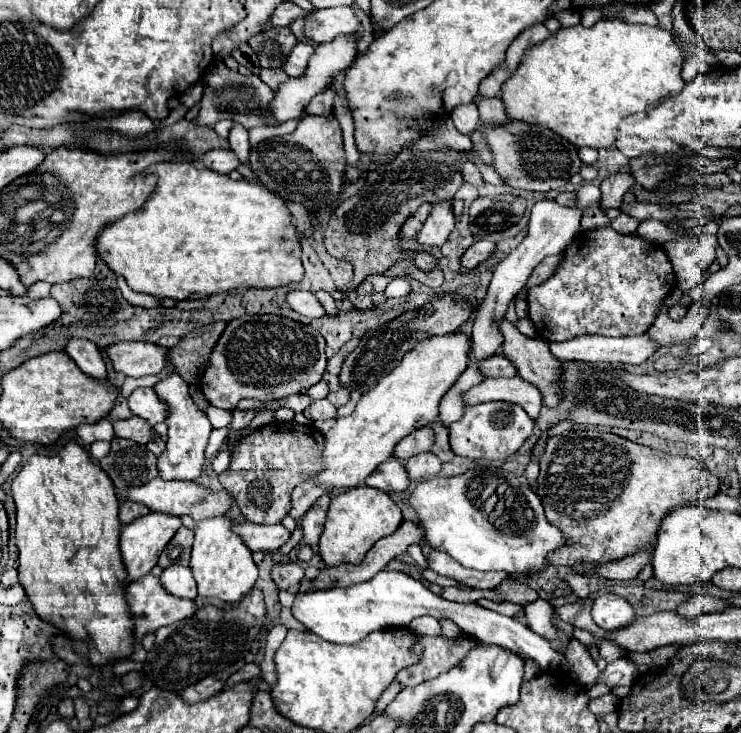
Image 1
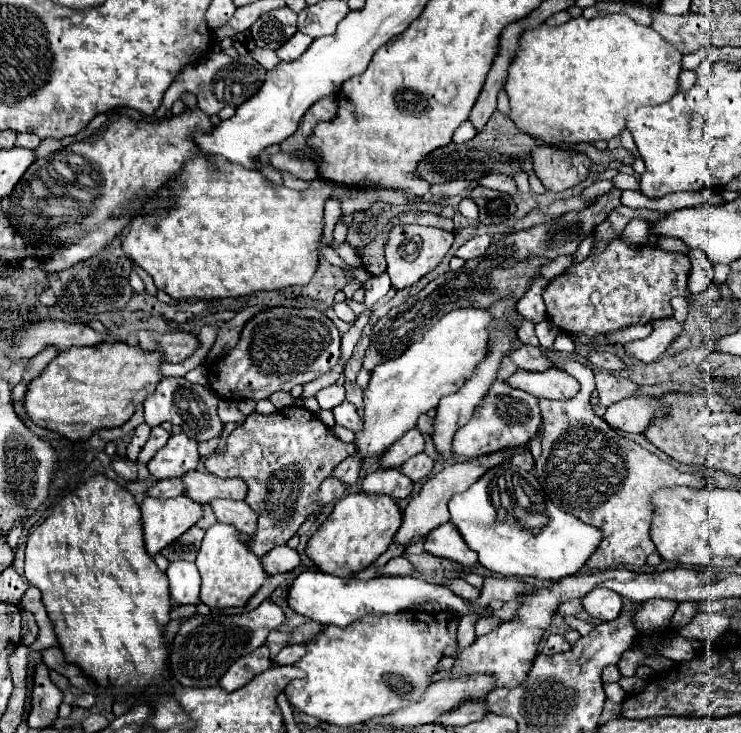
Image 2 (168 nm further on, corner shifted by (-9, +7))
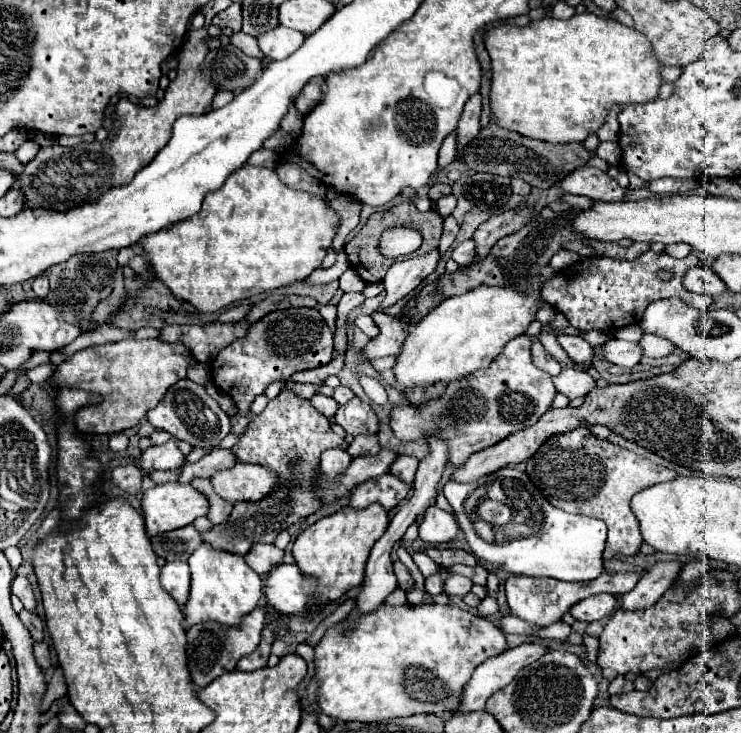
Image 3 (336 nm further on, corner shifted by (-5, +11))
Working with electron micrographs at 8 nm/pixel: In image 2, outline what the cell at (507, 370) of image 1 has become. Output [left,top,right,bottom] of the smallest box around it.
[508,345,552,371]

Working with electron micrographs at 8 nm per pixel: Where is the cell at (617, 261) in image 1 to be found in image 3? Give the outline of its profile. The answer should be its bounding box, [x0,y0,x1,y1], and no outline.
[542,251,712,333]

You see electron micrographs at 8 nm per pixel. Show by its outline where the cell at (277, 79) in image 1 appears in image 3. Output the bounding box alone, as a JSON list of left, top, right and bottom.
[230,31,264,59]

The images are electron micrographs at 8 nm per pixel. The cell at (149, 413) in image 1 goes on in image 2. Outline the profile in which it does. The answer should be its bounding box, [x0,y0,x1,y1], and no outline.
[144,377,224,441]

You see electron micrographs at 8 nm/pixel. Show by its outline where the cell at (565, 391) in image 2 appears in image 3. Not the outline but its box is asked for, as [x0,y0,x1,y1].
[554,369,596,399]

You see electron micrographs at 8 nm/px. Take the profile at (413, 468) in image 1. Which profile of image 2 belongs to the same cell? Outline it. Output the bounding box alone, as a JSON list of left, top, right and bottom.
[400,453,434,481]

